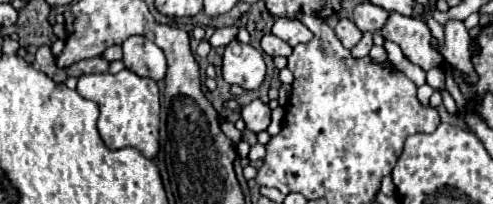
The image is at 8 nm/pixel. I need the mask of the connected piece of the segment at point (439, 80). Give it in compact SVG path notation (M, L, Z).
M433 67L431 71L426 73L426 82L435 89L435 91L443 91L445 89L445 74L440 67Z

